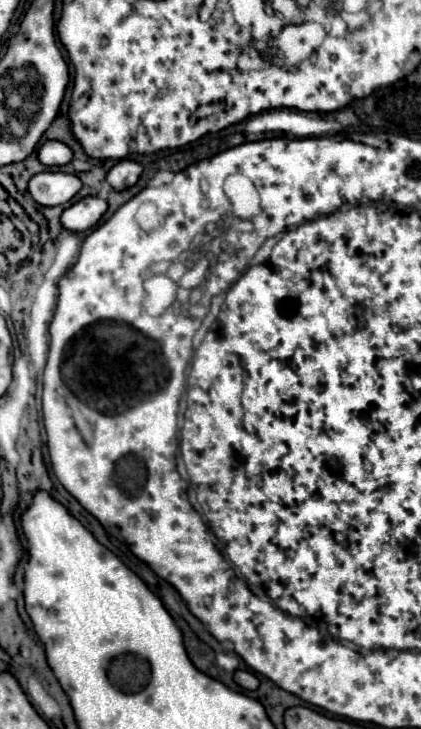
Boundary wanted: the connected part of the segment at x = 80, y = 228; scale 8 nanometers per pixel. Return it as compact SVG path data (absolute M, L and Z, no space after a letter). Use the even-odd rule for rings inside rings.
M87 196L87 198L75 202L73 206L69 206L61 214L61 224L69 232L85 232L99 222L99 218L105 214L105 210L107 210L105 200Z

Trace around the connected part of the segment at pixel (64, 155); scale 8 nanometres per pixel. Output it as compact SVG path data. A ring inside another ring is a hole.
M57 140L45 142L37 152L39 162L45 166L63 166L71 160L71 156L73 156L71 150L63 142L57 142Z

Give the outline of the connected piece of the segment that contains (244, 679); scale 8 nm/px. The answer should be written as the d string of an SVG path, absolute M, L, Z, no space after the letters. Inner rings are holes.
M237 670L235 676L233 676L233 680L235 680L241 688L245 688L245 690L257 690L257 688L259 688L257 676L251 674L251 672L247 672L247 670Z

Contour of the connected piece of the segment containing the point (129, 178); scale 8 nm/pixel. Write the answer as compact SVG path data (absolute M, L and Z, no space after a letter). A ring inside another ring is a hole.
M121 160L121 162L117 162L117 164L109 170L109 174L107 174L105 180L109 182L109 186L111 186L115 192L121 192L121 190L133 186L133 184L139 180L141 170L143 170L141 164L137 164L135 160Z

